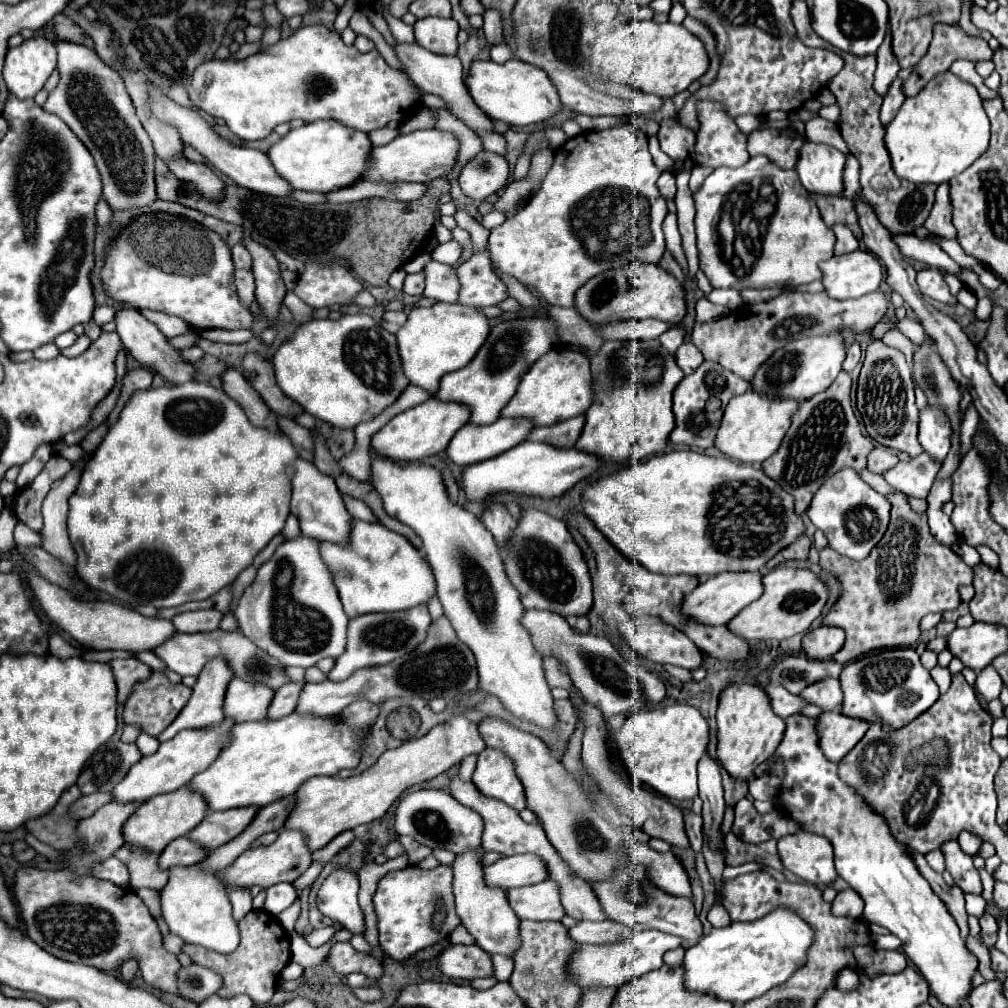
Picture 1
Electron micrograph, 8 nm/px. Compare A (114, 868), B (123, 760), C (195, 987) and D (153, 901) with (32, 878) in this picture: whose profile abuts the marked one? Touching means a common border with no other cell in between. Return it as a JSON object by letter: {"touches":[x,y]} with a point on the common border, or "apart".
{"A":{"touches":[109,881]},"B":"apart","C":{"touches":[177,981]},"D":{"touches":[145,904]}}

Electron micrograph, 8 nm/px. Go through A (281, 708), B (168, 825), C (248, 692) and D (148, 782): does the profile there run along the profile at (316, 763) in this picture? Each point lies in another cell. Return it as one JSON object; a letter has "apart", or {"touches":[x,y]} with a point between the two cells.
{"A":{"touches":[281,717]},"B":{"touches":[200,796]},"C":{"touches":[250,721]},"D":{"touches":[215,758]}}

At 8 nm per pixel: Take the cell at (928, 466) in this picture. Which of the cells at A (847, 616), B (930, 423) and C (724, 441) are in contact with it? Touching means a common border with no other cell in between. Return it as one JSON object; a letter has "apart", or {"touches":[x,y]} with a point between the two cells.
{"A":{"touches":[902,492]},"B":{"touches":[931,458]},"C":"apart"}

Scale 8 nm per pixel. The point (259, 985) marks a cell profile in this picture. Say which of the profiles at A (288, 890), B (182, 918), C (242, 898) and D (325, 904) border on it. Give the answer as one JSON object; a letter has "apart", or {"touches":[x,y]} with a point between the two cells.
{"A":{"touches":[269,912]},"B":{"touches":[216,949]},"C":{"touches":[245,915]},"D":"apart"}

